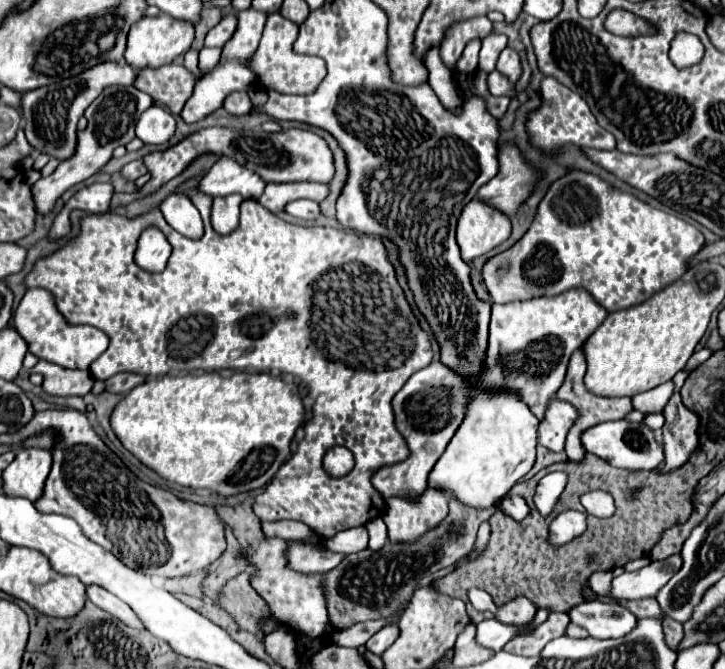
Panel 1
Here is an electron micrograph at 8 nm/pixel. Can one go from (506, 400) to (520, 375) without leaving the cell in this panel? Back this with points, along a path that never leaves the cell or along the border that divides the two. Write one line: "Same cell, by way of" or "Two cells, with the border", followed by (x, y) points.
Two cells, with the border (487, 385), (507, 387), (509, 390), (519, 393), (521, 398), (535, 413), (535, 416), (540, 419)

